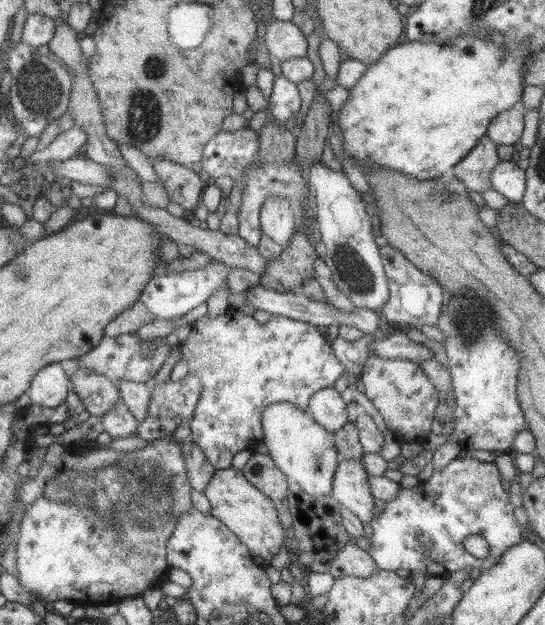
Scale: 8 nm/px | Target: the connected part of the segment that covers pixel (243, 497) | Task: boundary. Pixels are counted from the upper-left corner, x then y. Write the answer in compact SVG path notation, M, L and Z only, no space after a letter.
M232 466L224 470L215 469L203 493L209 500L211 515L238 537L251 557L260 556L270 564L285 536L276 512L278 504L254 488L241 471Z

